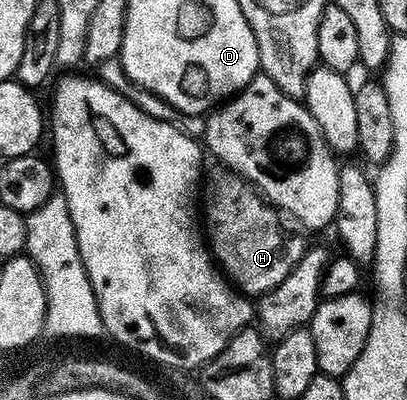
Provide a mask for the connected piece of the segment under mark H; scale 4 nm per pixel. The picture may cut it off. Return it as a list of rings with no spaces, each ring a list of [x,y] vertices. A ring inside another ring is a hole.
[[[226,170],[218,171],[206,177],[207,193],[201,196],[201,220],[205,225],[206,243],[216,265],[244,297],[262,298],[289,278],[291,271],[307,255],[308,245],[303,245],[299,236],[291,236],[287,240],[287,232],[279,221],[280,213],[243,177]]]

